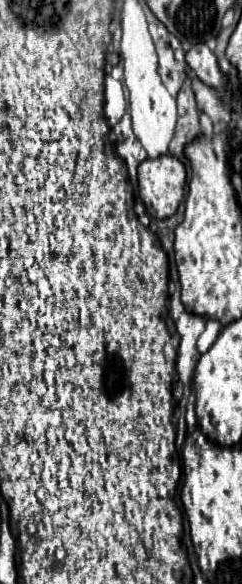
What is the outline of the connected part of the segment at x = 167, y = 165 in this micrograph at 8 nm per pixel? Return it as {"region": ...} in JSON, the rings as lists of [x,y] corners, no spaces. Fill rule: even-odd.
{"region":[[[169,154],[139,164],[139,198],[153,218],[165,220],[177,212],[185,196],[185,182],[185,166]]]}

